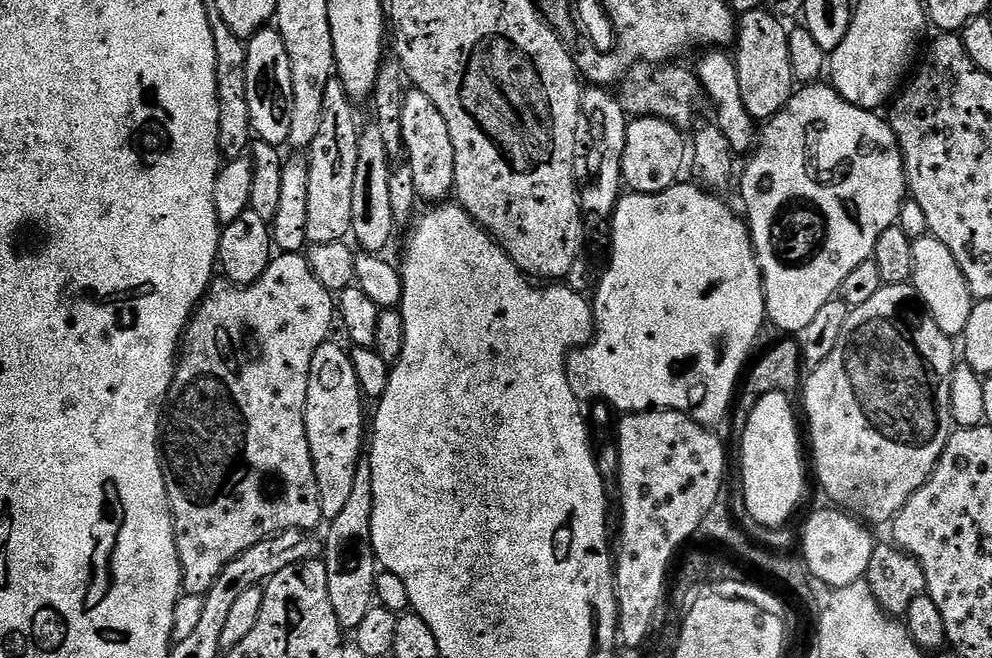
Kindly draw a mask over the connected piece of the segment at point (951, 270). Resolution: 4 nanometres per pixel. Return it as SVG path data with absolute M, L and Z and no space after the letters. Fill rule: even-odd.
M929 234L913 240L914 246L914 274L911 285L920 295L920 301L924 303L924 309L934 318L938 330L942 334L953 338L963 337L966 330L966 322L970 322L974 297L958 262L954 262L954 254L942 246L935 236Z

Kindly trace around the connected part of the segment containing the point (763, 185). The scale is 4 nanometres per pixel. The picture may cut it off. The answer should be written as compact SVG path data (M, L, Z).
M817 82L815 84L809 84L801 87L799 90L793 91L790 102L779 114L772 117L771 120L767 121L759 129L758 132L758 147L747 157L748 165L744 168L744 173L739 173L738 184L740 180L740 196L744 199L744 208L748 211L746 215L746 223L748 225L749 232L752 233L752 249L756 252L756 260L760 264L760 272L764 276L764 311L767 319L772 321L774 326L780 329L781 333L784 334L798 334L802 330L806 330L806 326L810 326L810 321L813 320L818 314L818 310L822 310L822 306L826 306L826 302L830 302L839 293L842 282L846 282L846 278L852 271L858 266L862 266L862 262L866 262L872 258L872 251L874 246L878 246L878 238L882 238L882 234L885 230L890 230L899 221L900 208L904 204L906 199L906 181L904 179L904 156L900 152L900 143L896 141L896 135L892 129L891 124L888 123L887 119L883 115L877 114L875 111L867 108L856 108L850 102L846 102L846 98L842 98L836 92L836 89L829 86L824 82Z

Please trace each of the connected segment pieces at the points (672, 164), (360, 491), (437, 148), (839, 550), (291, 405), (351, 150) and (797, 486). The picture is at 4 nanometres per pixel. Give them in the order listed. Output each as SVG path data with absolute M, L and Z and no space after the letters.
M637 116L629 123L626 130L626 150L622 154L623 183L629 184L632 192L642 194L658 194L672 188L681 179L680 171L686 168L686 136L685 133L674 127L670 122L653 116Z
M362 458L354 474L354 486L350 489L350 499L346 507L327 525L328 537L322 540L322 559L326 566L326 586L330 590L330 606L338 617L345 633L355 633L356 628L366 618L374 606L376 598L376 573L378 561L374 554L370 522L374 514L374 482L372 481L372 461Z
M412 88L405 91L402 102L402 138L406 162L410 166L410 174L414 174L414 186L417 197L421 201L444 202L456 187L454 178L454 142L450 142L450 130L446 126L446 118L438 114L438 106L422 94L422 90Z
M829 508L814 513L804 528L802 558L813 579L835 590L859 583L869 568L870 555L876 545L871 532L861 521L842 510Z
M280 252L273 255L266 274L262 274L262 278L258 278L258 282L241 286L231 284L229 280L223 278L217 279L208 289L202 303L193 312L191 320L188 321L182 343L178 349L176 373L168 391L168 403L162 417L160 430L160 451L166 494L172 511L172 525L176 535L178 558L182 566L183 591L187 595L207 596L210 586L214 586L218 574L222 574L224 567L234 558L238 558L238 554L250 550L250 546L271 536L276 536L279 532L295 528L316 530L316 527L322 524L318 482L314 474L314 462L306 434L304 411L306 410L306 394L310 382L310 362L314 362L314 350L318 350L318 346L329 343L331 336L328 335L332 332L332 320L334 324L337 316L337 301L334 299L333 293L328 292L326 286L322 286L322 282L318 282L314 270L308 265L307 255L298 252Z
M333 78L326 86L318 134L314 134L314 142L306 152L310 174L306 205L306 238L309 245L347 241L352 230L353 183L360 138L356 112L352 108L355 108L354 101L346 94L342 82L339 78Z
M771 392L766 394L766 398L762 398L758 402L758 406L754 406L754 410L750 414L750 418L742 426L744 437L740 440L740 452L744 457L740 460L740 472L744 475L744 504L748 507L748 512L761 524L764 528L780 528L792 515L796 512L796 507L800 504L800 499L804 496L804 460L800 457L800 436L796 433L796 416L792 413L792 404L789 393Z

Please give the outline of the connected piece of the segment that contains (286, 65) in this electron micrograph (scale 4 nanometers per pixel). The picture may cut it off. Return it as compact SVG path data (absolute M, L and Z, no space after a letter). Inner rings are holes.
M275 27L264 28L247 41L246 47L246 102L250 106L250 122L253 133L268 144L284 146L290 138L290 114L294 98L294 82L290 78L290 54L286 54L286 46Z

